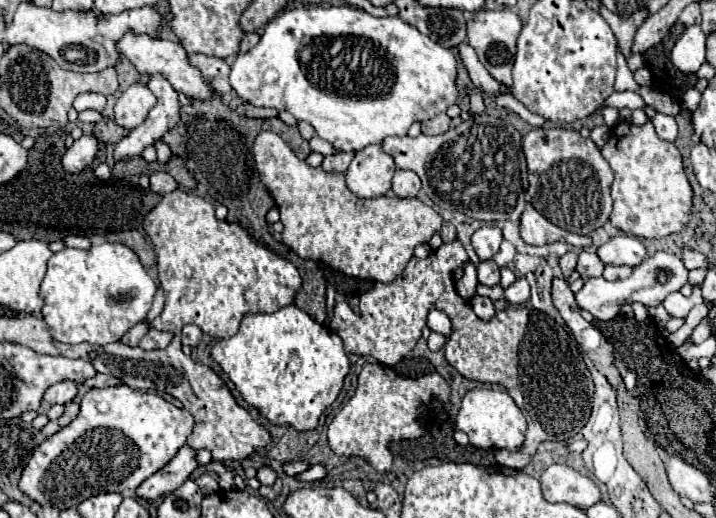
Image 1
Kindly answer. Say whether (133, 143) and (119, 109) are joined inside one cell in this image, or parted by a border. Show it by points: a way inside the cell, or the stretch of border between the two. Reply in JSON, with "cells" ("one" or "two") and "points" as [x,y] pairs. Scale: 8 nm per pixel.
{"cells":"two","points":[[130,130],[142,124],[147,118],[148,112],[156,105],[156,97],[150,92],[147,84]]}

